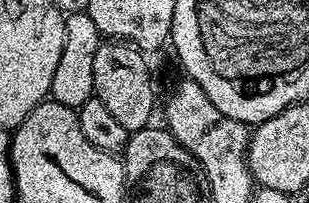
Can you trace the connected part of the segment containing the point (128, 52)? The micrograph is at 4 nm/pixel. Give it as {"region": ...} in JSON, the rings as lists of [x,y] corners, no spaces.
{"region":[[[119,40],[101,41],[98,52],[94,52],[94,96],[106,104],[106,109],[117,118],[122,128],[142,130],[153,121],[152,109],[156,106],[156,94],[152,91],[152,74],[148,71],[148,62],[143,53],[135,46]]]}

